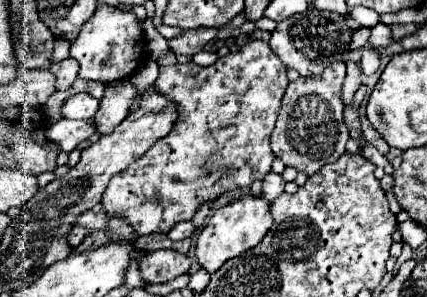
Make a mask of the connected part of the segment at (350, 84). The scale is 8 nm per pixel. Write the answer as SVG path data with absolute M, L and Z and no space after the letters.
M347 61L347 79L343 83L343 93L341 93L345 107L351 105L351 99L355 95L355 91L359 89L359 85L361 85L361 71L357 69L357 65L353 61Z

